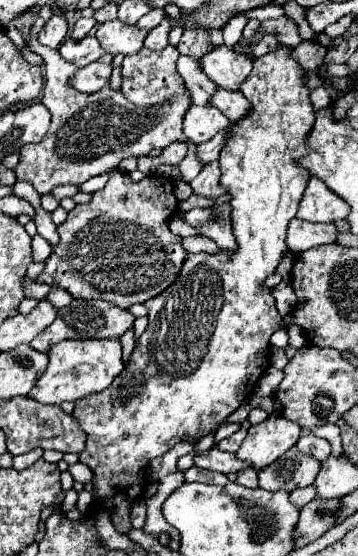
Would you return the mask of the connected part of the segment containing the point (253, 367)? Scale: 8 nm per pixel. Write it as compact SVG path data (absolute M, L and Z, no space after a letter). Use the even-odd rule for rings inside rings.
M282 45L254 61L254 69L242 85L242 93L252 103L252 111L240 123L232 125L232 137L218 159L222 169L220 185L232 195L230 205L234 207L232 223L238 251L188 255L174 285L144 303L150 323L136 339L126 369L104 391L76 401L72 415L88 433L86 449L78 457L92 469L98 509L110 513L118 533L126 535L132 529L130 509L136 497L140 497L144 469L150 459L164 455L180 441L198 443L204 435L216 431L240 407L242 397L252 397L258 379L270 367L270 335L280 329L282 317L276 311L270 289L264 289L262 281L276 271L286 251L286 225L296 217L298 203L312 177L310 171L298 163L298 159L310 153L306 137L314 125L314 107L304 75L306 71L290 57L290 49Z

